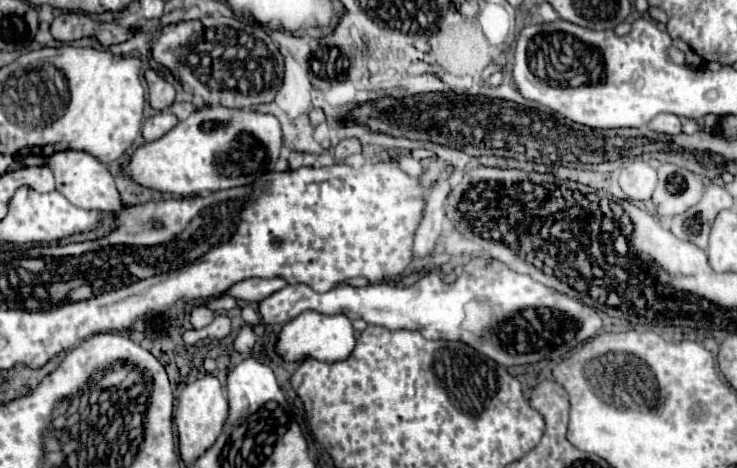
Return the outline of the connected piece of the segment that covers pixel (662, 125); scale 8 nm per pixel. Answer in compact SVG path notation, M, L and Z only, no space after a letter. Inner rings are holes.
M663 113L663 115L657 115L657 117L649 123L649 129L651 129L651 131L657 131L657 133L677 135L677 133L681 133L681 121L679 121L677 115Z

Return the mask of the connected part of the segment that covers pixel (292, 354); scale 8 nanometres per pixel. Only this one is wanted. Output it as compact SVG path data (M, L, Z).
M303 311L299 317L291 319L283 325L277 341L277 353L285 361L303 361L303 359L317 359L325 363L345 361L355 349L355 329L351 319L345 315L321 315L317 311Z

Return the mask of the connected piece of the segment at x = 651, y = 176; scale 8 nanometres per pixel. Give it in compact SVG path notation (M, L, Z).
M633 161L621 171L619 185L629 199L649 201L657 185L657 171L645 161Z

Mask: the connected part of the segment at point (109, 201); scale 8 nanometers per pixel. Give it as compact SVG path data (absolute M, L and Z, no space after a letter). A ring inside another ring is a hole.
M85 151L53 153L47 157L47 167L53 171L57 179L57 191L63 193L73 205L83 207L83 209L99 209L99 211L119 211L121 209L121 197L115 187L113 175L93 155Z

